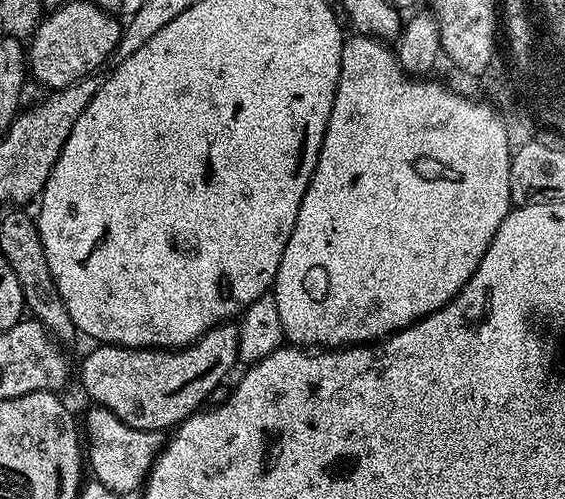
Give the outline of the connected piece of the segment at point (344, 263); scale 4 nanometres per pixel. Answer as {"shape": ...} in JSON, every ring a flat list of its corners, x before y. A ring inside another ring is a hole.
{"shape":[[354,35,342,46,342,70,326,134,318,152,318,162,304,191,304,199,296,215,296,227,292,227,292,235,288,235,288,247,284,247,272,286,276,307,280,309,284,338,294,347,349,347,377,343,440,311,440,307,449,303,466,286,468,279,472,279,496,231,500,231,500,223,504,223,512,208,508,191,512,133,506,121,485,100,473,101,462,93,453,93,448,86,430,81,434,79,407,77,402,72,395,50,386,45,389,44,373,37]]}

